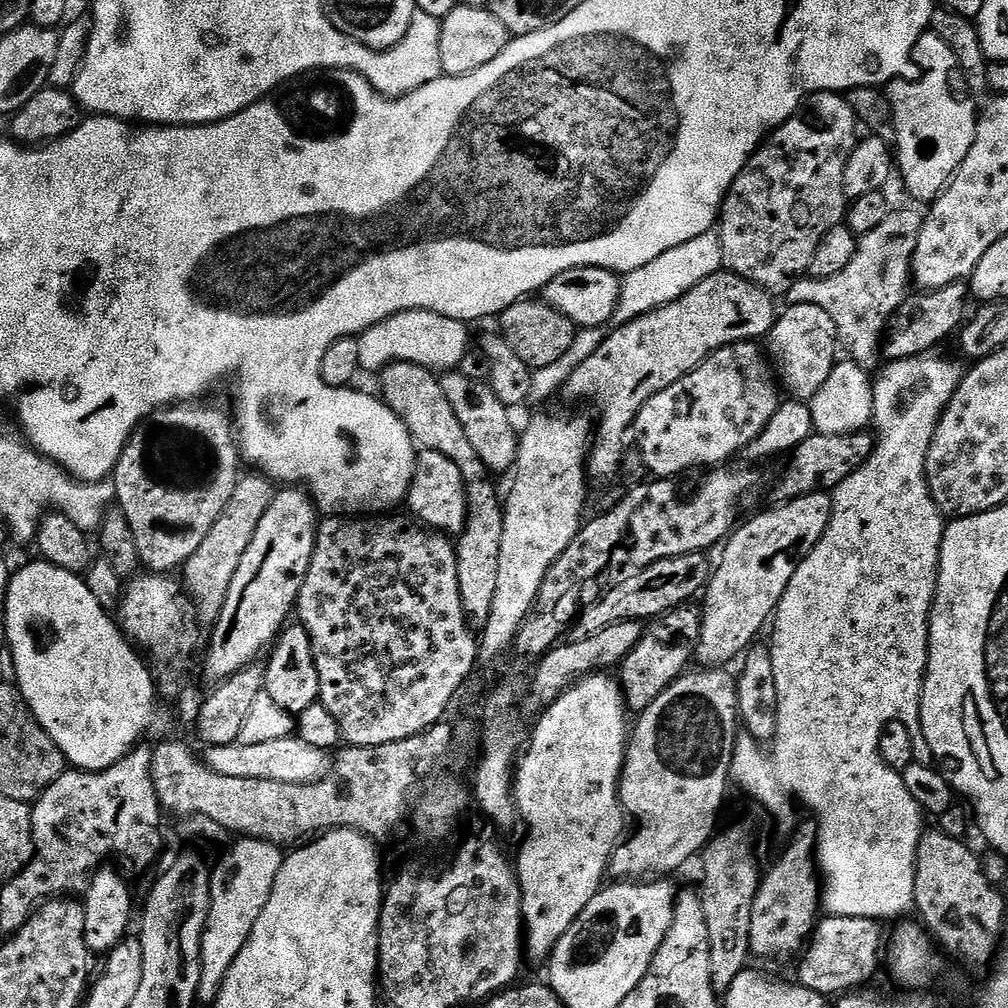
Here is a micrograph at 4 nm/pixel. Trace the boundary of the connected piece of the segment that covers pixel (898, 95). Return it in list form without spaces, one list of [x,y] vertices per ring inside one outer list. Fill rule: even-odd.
[[[926,31],[912,51],[912,63],[924,73],[917,80],[901,78],[887,85],[888,100],[892,103],[892,121],[896,124],[894,141],[894,164],[898,176],[904,179],[904,188],[916,200],[931,202],[939,198],[941,192],[952,182],[952,175],[962,166],[966,154],[970,154],[970,146],[974,146],[976,137],[976,121],[978,107],[971,100],[966,87],[966,77],[960,70],[960,64],[954,58],[954,50],[938,38],[938,34]]]

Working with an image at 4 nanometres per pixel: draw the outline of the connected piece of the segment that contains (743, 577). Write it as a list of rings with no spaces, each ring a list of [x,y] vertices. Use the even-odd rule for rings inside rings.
[[[811,492],[802,498],[785,500],[777,505],[777,508],[768,508],[748,521],[745,519],[723,541],[724,553],[720,556],[720,565],[715,565],[712,575],[708,577],[708,587],[702,593],[702,634],[695,655],[697,661],[701,660],[701,665],[728,666],[735,656],[736,659],[743,657],[759,637],[756,635],[763,628],[765,631],[766,625],[775,617],[776,607],[782,602],[782,594],[786,594],[786,586],[790,586],[790,578],[794,578],[794,570],[798,570],[806,554],[810,554],[810,550],[818,546],[822,534],[826,534],[832,513],[832,497],[829,493]]]

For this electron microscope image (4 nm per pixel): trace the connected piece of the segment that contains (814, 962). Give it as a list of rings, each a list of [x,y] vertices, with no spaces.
[[[825,915],[812,931],[812,939],[799,957],[800,965],[796,968],[795,979],[803,988],[809,988],[829,998],[863,989],[867,985],[864,983],[875,974],[880,960],[882,964],[886,932],[880,927],[880,920]]]

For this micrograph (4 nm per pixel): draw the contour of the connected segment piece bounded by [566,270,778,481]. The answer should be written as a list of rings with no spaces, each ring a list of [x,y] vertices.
[[[721,270],[710,278],[702,278],[702,282],[698,282],[694,290],[682,294],[682,298],[613,327],[613,332],[609,331],[605,335],[598,350],[594,350],[594,354],[590,354],[590,358],[586,358],[582,366],[575,368],[566,381],[566,392],[580,400],[593,400],[600,411],[600,424],[598,420],[586,461],[589,477],[593,481],[608,480],[611,476],[612,479],[619,477],[620,463],[624,460],[624,450],[630,440],[630,429],[635,425],[642,406],[646,406],[651,396],[666,390],[666,386],[674,386],[678,378],[690,374],[690,370],[694,370],[719,348],[756,342],[761,339],[759,336],[767,337],[778,317],[778,309],[772,305],[772,300],[768,291],[758,287],[752,280]]]

